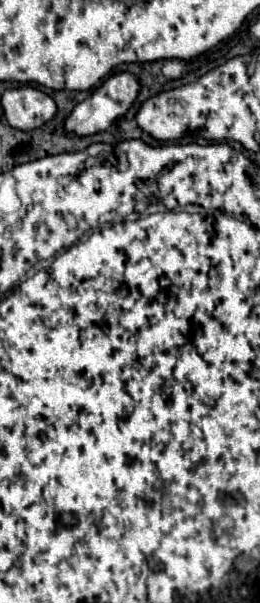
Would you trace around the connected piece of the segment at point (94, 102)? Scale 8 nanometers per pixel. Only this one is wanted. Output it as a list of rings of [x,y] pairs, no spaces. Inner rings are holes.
[[[129,72],[113,74],[99,88],[95,88],[87,100],[83,100],[81,104],[73,108],[73,114],[69,114],[69,118],[65,120],[65,132],[75,134],[75,136],[91,136],[101,130],[107,130],[117,118],[121,118],[129,110],[129,106],[137,98],[137,92],[139,92],[139,84],[133,74]]]

